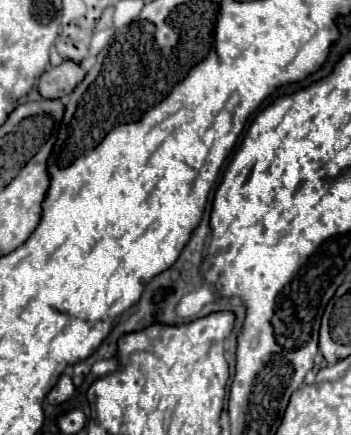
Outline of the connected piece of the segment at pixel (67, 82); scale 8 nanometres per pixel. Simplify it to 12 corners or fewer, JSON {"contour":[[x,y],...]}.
{"contour":[[75,61],[47,69],[39,93],[63,99],[83,81],[85,69]]}

